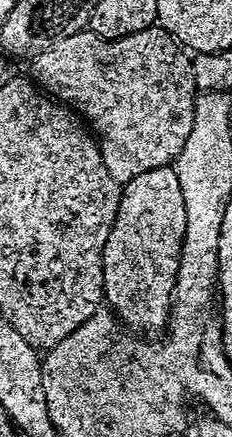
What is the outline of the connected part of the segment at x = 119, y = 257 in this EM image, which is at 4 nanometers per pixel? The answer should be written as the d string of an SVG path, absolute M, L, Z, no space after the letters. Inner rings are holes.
M173 167L148 170L122 189L116 222L102 255L105 303L127 329L167 327L178 277L178 256L186 233L184 194Z

